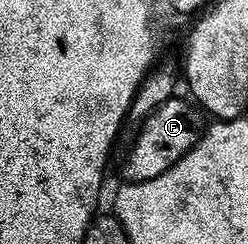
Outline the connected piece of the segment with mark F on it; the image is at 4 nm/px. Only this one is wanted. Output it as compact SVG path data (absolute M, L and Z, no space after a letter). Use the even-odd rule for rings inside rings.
M175 95L168 98L152 115L141 122L138 138L134 146L126 153L122 161L122 173L127 182L156 179L156 175L164 175L168 167L172 167L202 137L204 113L197 104L191 103L185 96Z

